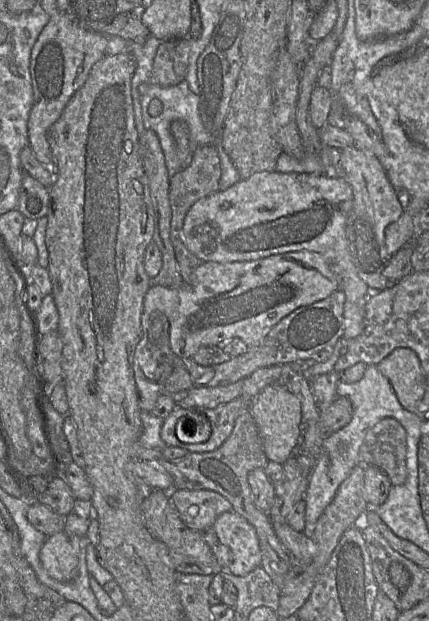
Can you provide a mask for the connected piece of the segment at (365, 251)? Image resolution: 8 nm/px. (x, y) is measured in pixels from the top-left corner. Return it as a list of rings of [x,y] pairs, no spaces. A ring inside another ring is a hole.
[[[355,145],[340,149],[332,174],[343,178],[353,190],[353,207],[347,218],[351,261],[358,276],[370,289],[383,291],[390,286],[383,270],[391,258],[386,250],[385,229],[403,213],[399,192],[391,184],[379,160]]]

